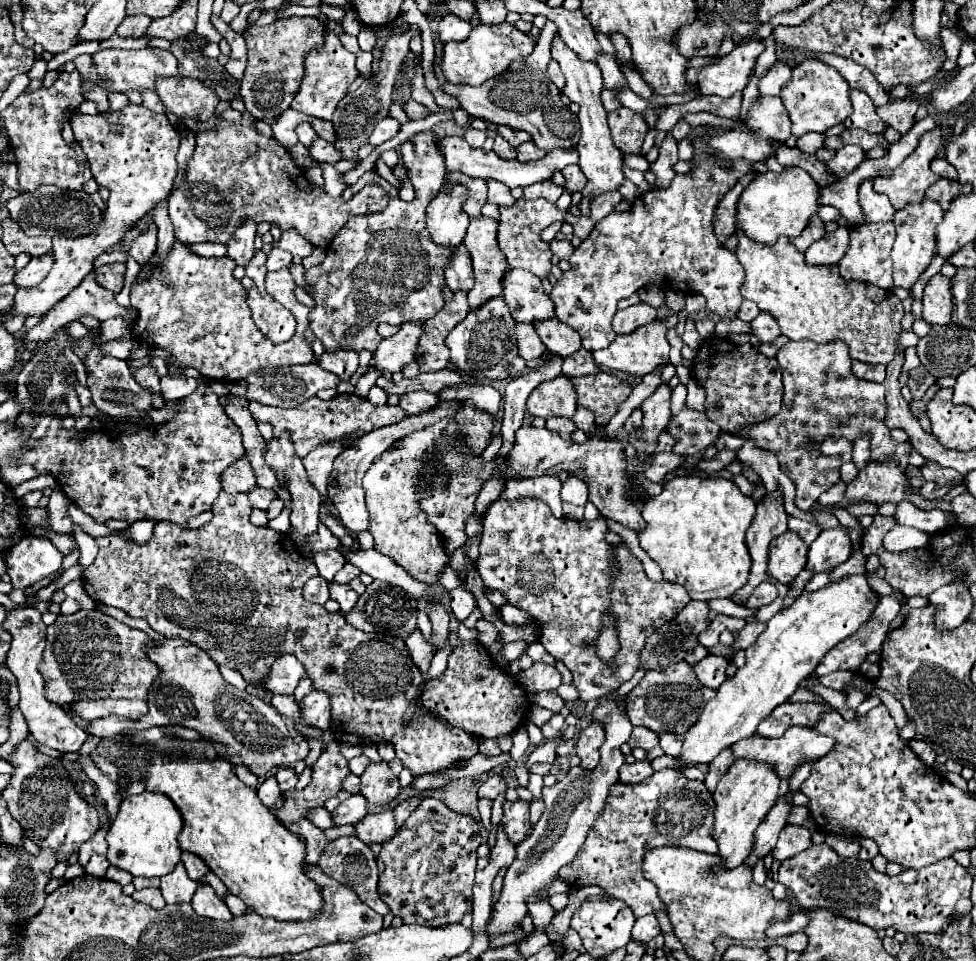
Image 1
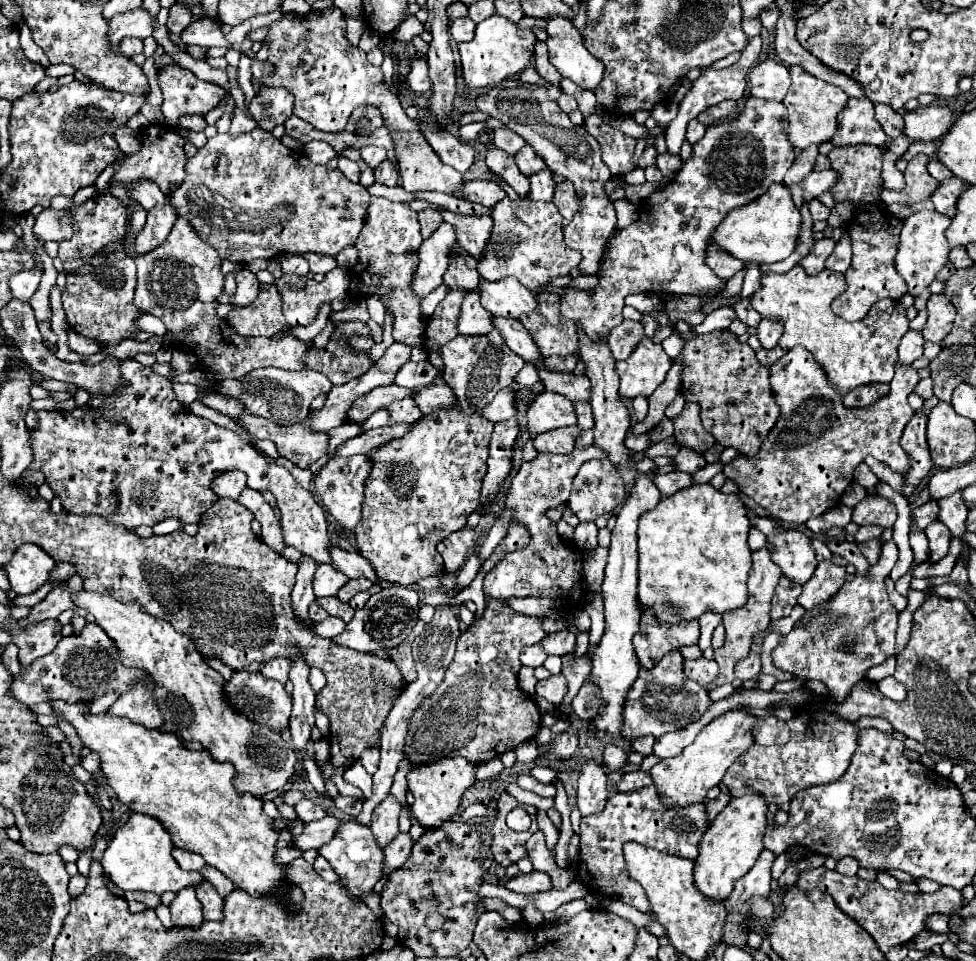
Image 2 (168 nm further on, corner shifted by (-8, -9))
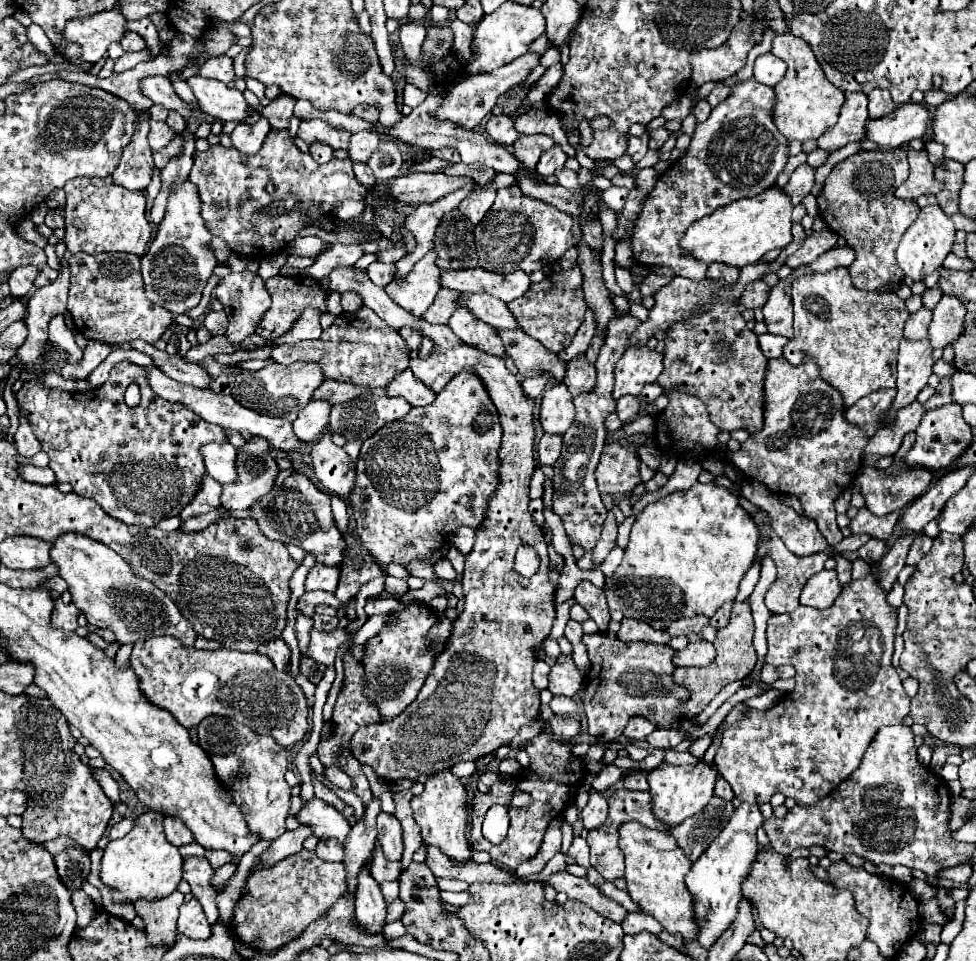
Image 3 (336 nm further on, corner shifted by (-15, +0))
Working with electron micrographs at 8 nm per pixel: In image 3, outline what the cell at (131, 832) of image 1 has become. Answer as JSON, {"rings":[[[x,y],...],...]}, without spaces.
{"rings":[[[147,811],[135,819],[135,827],[123,839],[113,839],[105,847],[105,855],[99,867],[99,879],[103,885],[111,887],[113,903],[135,903],[139,899],[155,901],[171,895],[181,881],[183,859],[179,849],[167,843],[163,835],[163,815],[157,811]]]}

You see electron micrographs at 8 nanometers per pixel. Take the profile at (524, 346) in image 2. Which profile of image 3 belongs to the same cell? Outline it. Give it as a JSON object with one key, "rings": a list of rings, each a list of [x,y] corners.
{"rings":[[[467,293],[459,295],[457,299],[459,307],[469,309],[477,319],[483,323],[495,327],[495,329],[507,329],[507,327],[519,327],[515,323],[515,317],[511,311],[507,311],[507,305],[501,299],[495,299],[487,293]]]}

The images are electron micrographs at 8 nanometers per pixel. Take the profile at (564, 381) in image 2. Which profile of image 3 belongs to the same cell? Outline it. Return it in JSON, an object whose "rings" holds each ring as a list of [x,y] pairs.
{"rings":[[[497,329],[507,355],[511,355],[515,367],[521,375],[529,373],[551,373],[557,381],[563,381],[565,363],[557,359],[555,353],[547,351],[537,339],[531,339],[527,333],[519,329]]]}

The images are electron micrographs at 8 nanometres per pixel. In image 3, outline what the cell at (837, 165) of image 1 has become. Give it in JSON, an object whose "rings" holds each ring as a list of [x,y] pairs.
{"rings":[[[807,163],[795,169],[795,173],[791,175],[789,183],[783,187],[783,191],[791,197],[793,205],[801,203],[803,197],[811,191],[811,187],[813,187],[813,175],[815,175],[815,171]]]}

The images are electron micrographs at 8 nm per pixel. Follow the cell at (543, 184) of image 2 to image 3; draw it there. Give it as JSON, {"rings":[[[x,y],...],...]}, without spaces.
{"rings":[[[555,143],[549,151],[545,151],[545,153],[541,155],[541,159],[539,159],[539,163],[537,163],[535,169],[537,169],[541,175],[553,175],[557,169],[563,169],[565,161],[567,161],[567,153]]]}

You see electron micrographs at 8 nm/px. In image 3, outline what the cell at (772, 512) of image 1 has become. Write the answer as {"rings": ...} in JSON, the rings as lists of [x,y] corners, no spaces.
{"rings":[[[747,601],[735,603],[729,625],[725,629],[717,629],[717,639],[713,641],[715,651],[717,651],[715,659],[705,667],[677,667],[673,671],[673,683],[681,685],[689,691],[689,699],[685,703],[681,703],[681,707],[679,707],[681,709],[679,719],[695,719],[695,715],[699,715],[727,683],[741,681],[753,671],[753,667],[757,663],[757,655],[755,655],[755,647],[753,647],[753,631],[755,631],[755,625],[753,625],[753,617],[751,617]]]}

